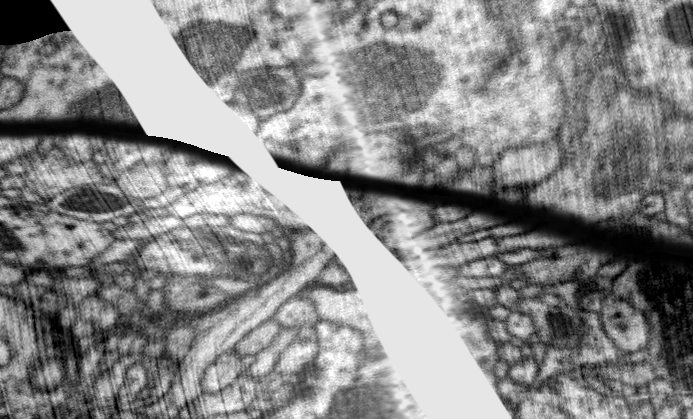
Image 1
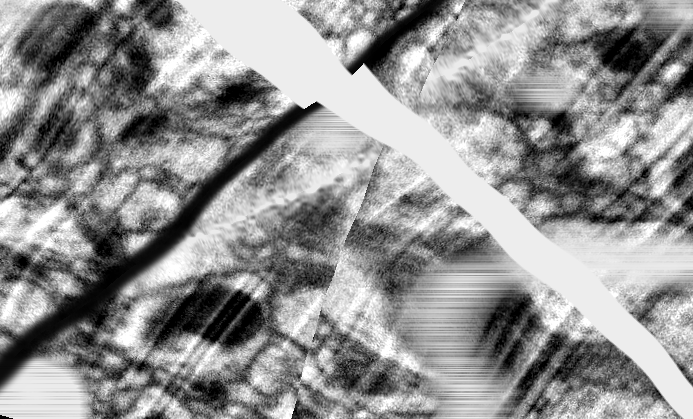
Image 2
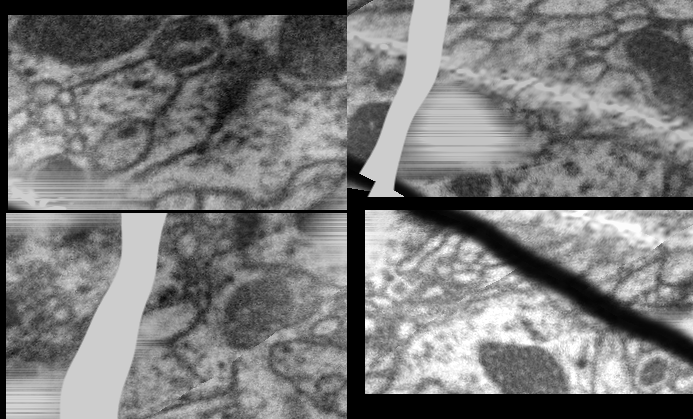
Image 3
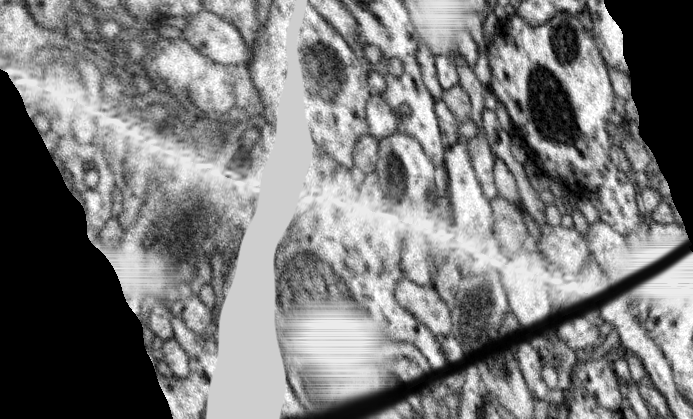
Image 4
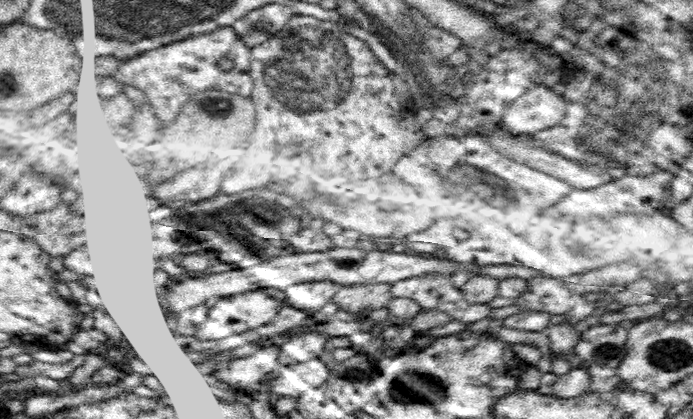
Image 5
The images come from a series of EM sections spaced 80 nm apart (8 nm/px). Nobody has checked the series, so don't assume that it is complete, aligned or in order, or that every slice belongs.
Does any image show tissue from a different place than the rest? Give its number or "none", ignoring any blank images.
2

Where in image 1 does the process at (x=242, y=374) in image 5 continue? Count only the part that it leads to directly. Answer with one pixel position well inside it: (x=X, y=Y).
(x=239, y=396)

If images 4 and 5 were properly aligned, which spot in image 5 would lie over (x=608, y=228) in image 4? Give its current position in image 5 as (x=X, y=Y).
(x=311, y=382)

